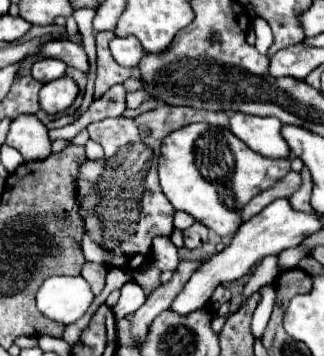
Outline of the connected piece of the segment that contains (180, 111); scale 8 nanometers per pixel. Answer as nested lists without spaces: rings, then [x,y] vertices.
[[[160,104],[156,110],[144,112],[136,118],[118,116],[92,122],[88,126],[90,138],[104,148],[106,158],[100,162],[86,160],[80,168],[78,194],[82,218],[86,222],[86,232],[92,234],[102,248],[114,252],[114,266],[124,270],[142,266],[152,252],[152,238],[168,236],[168,220],[174,218],[176,210],[158,184],[156,166],[160,158],[160,146],[166,134],[172,134],[174,130],[194,122],[208,122],[228,128],[230,118],[224,112]]]

